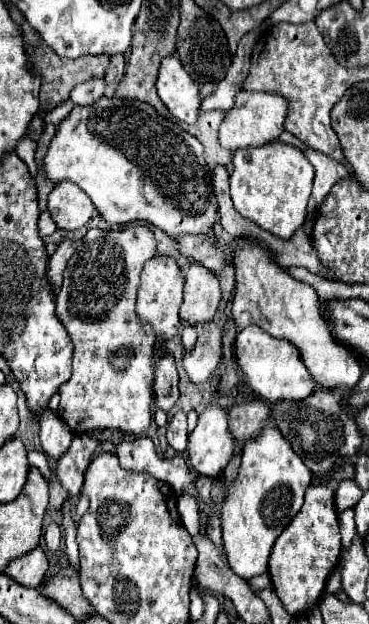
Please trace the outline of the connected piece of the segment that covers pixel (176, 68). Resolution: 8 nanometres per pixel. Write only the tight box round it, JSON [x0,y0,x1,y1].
[158,57,200,125]

